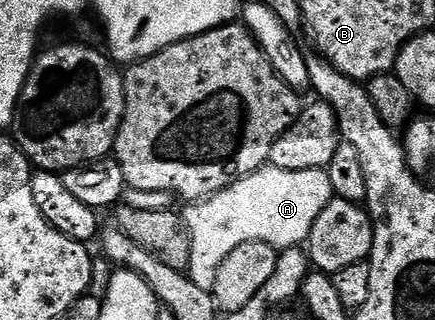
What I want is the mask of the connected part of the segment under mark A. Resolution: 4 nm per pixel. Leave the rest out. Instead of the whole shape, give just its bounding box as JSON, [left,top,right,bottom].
[182,166,333,292]

